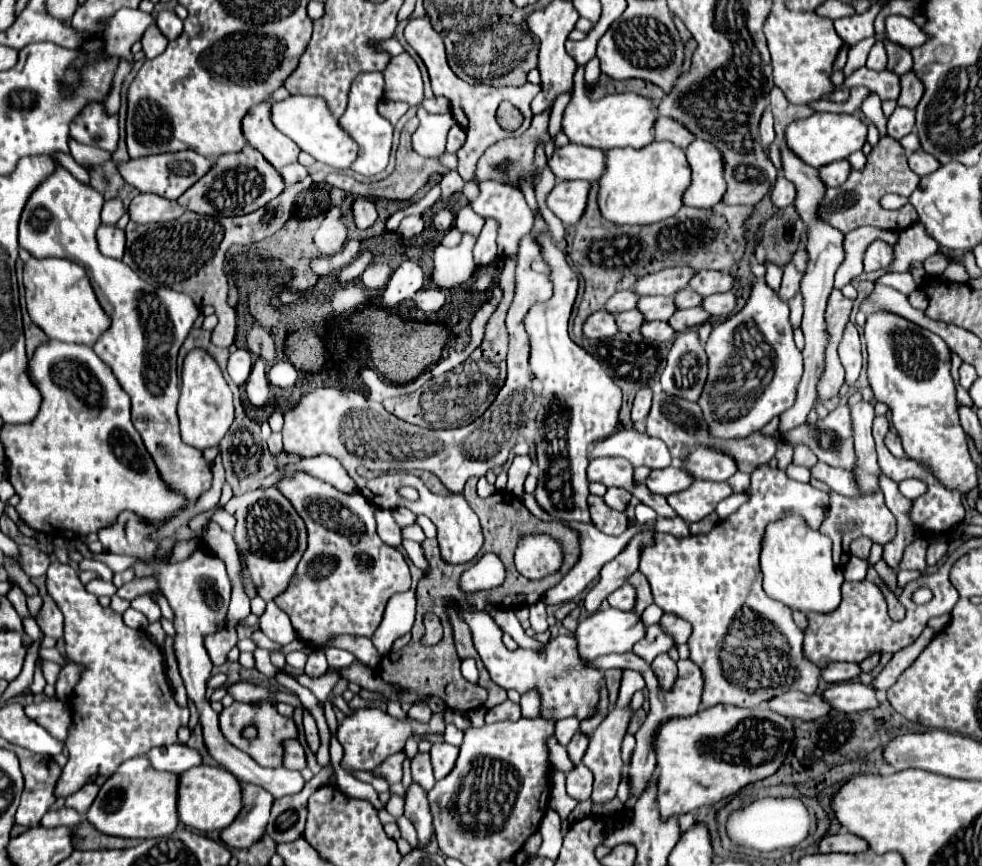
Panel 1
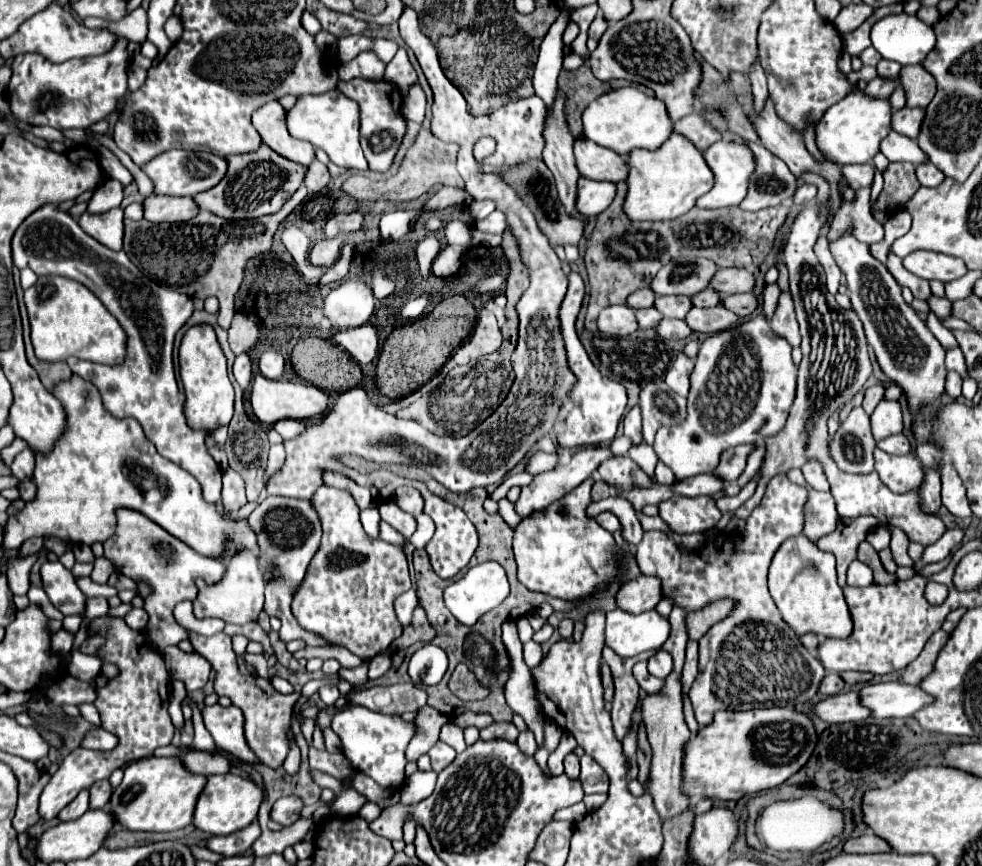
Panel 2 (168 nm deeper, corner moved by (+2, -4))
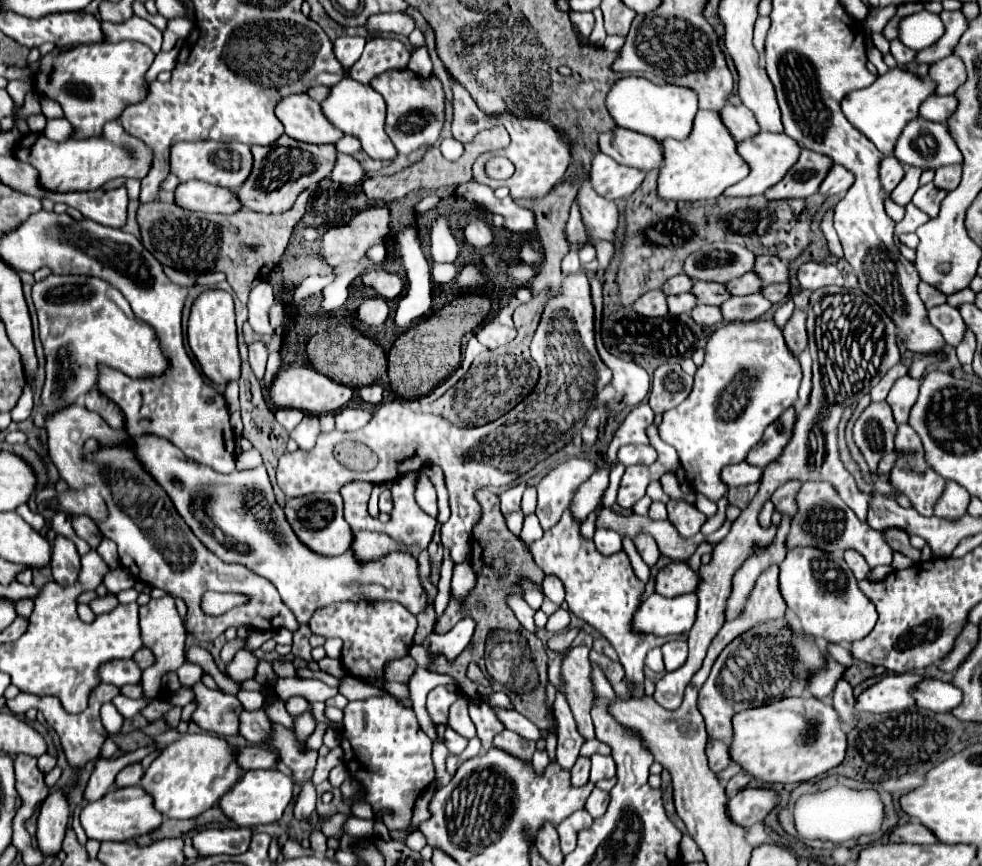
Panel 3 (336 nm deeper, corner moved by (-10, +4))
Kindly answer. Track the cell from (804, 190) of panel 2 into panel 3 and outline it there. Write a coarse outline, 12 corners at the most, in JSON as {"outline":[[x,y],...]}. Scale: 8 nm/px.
{"outline":[[834,163],[820,185],[822,195],[846,193],[854,175]]}

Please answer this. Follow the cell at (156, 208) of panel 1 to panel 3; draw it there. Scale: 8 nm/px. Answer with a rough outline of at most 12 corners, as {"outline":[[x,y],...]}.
{"outline":[[202,181],[180,183],[178,207],[200,213],[240,209],[230,189]]}

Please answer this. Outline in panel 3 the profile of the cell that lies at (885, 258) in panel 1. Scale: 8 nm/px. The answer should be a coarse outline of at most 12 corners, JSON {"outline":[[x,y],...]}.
{"outline":[[914,203],[906,205],[906,215],[896,223],[894,235],[914,233],[928,223],[928,215]]}

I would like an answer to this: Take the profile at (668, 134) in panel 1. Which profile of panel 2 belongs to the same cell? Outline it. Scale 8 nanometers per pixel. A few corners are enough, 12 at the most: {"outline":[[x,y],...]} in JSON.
{"outline":[[700,113],[676,121],[674,131],[686,135],[702,151],[722,133]]}

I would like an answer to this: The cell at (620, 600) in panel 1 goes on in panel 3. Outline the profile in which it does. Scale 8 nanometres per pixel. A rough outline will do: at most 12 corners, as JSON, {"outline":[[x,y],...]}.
{"outline":[[672,561],[654,577],[654,591],[664,597],[692,593],[698,573]]}

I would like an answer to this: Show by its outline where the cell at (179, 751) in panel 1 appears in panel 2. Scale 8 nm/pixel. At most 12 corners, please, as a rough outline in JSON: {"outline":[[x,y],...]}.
{"outline":[[206,751],[182,761],[192,773],[222,775],[232,771],[226,757]]}

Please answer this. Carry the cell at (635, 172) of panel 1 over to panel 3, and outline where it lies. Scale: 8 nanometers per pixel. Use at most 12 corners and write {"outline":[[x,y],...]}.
{"outline":[[716,111],[664,139],[658,197],[702,201],[748,175]]}

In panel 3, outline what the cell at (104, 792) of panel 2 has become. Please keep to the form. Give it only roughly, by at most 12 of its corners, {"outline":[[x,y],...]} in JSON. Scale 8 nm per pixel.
{"outline":[[134,763],[116,775],[116,787],[134,787],[142,765]]}

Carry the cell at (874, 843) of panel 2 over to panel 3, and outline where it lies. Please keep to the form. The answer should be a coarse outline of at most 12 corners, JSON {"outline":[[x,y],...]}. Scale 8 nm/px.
{"outline":[[916,821],[896,825],[890,843],[936,843]]}

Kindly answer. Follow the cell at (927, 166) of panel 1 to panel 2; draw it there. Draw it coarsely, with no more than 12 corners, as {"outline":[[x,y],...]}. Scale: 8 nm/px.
{"outline":[[932,163],[918,165],[920,185],[938,187],[944,181],[944,173]]}

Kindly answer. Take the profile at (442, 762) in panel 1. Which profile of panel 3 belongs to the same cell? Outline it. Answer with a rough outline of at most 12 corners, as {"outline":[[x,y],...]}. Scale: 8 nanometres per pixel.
{"outline":[[448,727],[444,743],[452,755],[466,749],[468,739]]}

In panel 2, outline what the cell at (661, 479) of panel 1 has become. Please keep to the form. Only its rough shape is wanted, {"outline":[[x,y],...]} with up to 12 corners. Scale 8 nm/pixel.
{"outline":[[716,473],[676,481],[672,491],[686,497],[714,495],[726,483]]}

